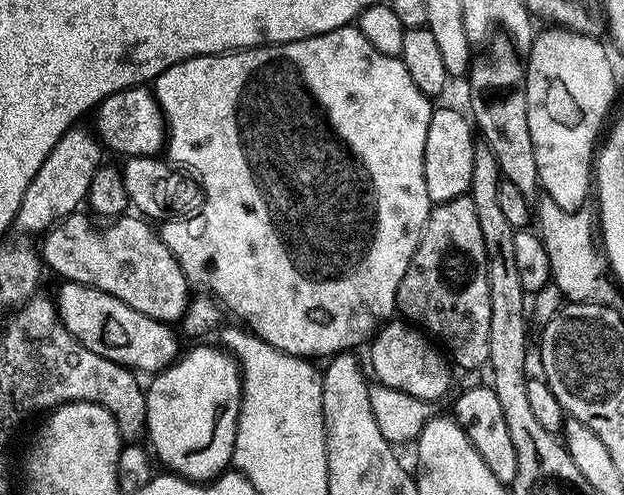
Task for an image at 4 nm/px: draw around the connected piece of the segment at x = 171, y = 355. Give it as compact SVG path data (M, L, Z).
M62 281L59 286L56 296L58 318L80 344L88 347L88 351L96 351L96 355L104 359L145 375L153 375L174 364L180 353L179 334L174 334L167 322L140 315L136 307L128 307L128 303L116 299L116 295L108 295L91 285Z

